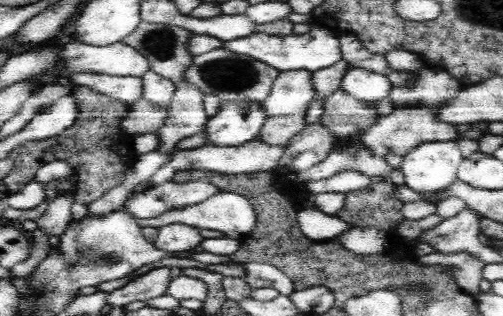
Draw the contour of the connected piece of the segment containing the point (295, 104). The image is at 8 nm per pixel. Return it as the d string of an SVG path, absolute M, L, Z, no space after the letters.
M282 70L264 106L270 116L289 115L305 111L315 97L314 70Z

